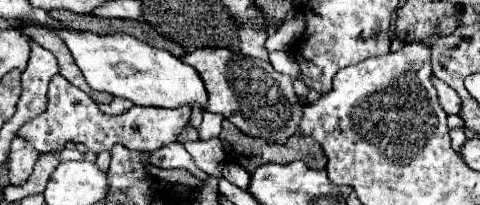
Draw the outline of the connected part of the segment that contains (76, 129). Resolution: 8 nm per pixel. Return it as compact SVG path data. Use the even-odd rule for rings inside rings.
M55 76L49 82L47 92L47 110L39 116L35 116L31 122L25 122L19 128L19 138L29 142L37 152L51 152L61 150L65 142L83 144L87 150L99 154L103 150L111 150L115 144L123 144L131 150L159 150L171 142L177 140L183 126L189 122L191 108L181 106L175 110L169 108L145 108L145 106L133 106L131 110L119 114L119 116L107 116L103 114L97 104L79 88L71 86L63 76Z

